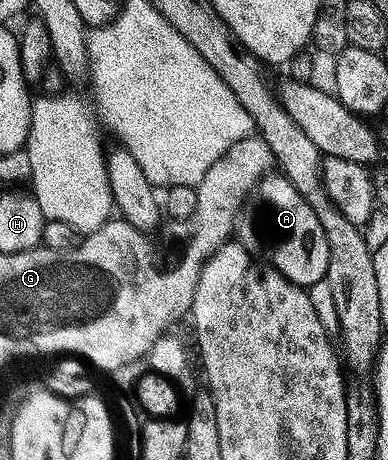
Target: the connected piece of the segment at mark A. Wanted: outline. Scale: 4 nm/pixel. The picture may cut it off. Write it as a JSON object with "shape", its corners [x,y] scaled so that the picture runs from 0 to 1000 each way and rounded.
{"shape":[[[693,380],[675,387],[660,400],[660,409],[639,422],[639,435],[621,446],[619,467],[603,483],[603,515],[652,563],[670,563],[683,550],[701,565],[693,567],[698,583],[714,585],[724,598],[763,620],[802,624],[809,615],[843,604],[845,539],[830,485],[820,485],[820,467],[799,459],[799,441],[789,441],[784,426],[729,380]]]}

